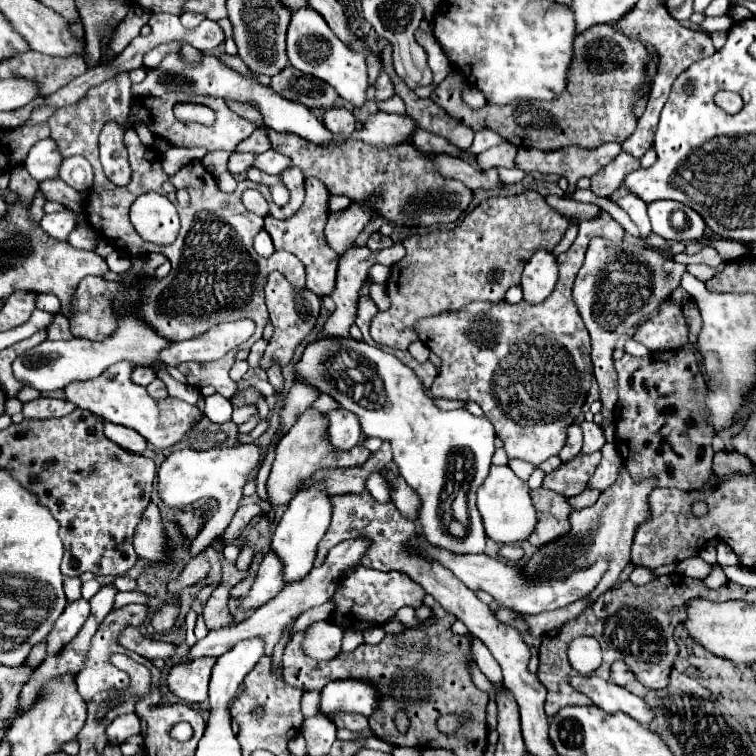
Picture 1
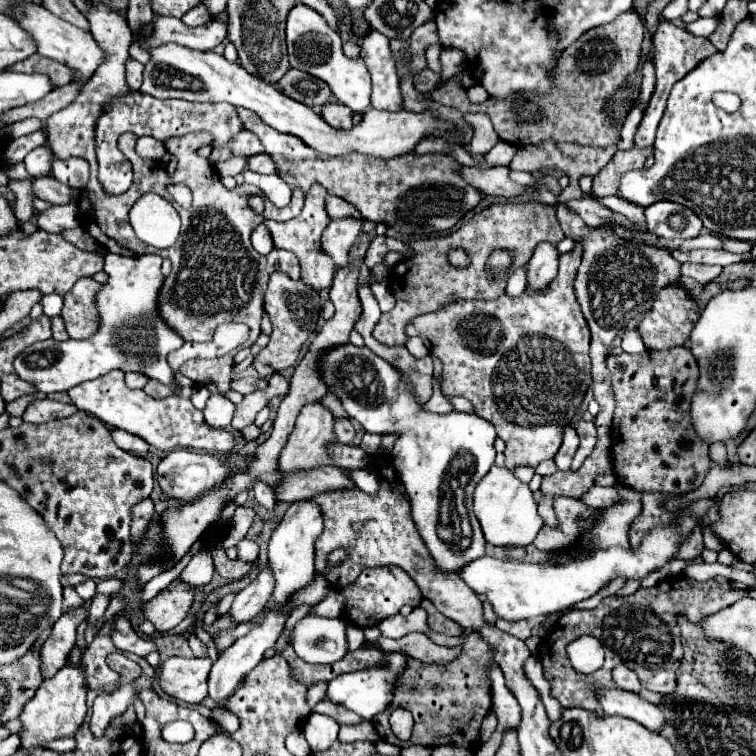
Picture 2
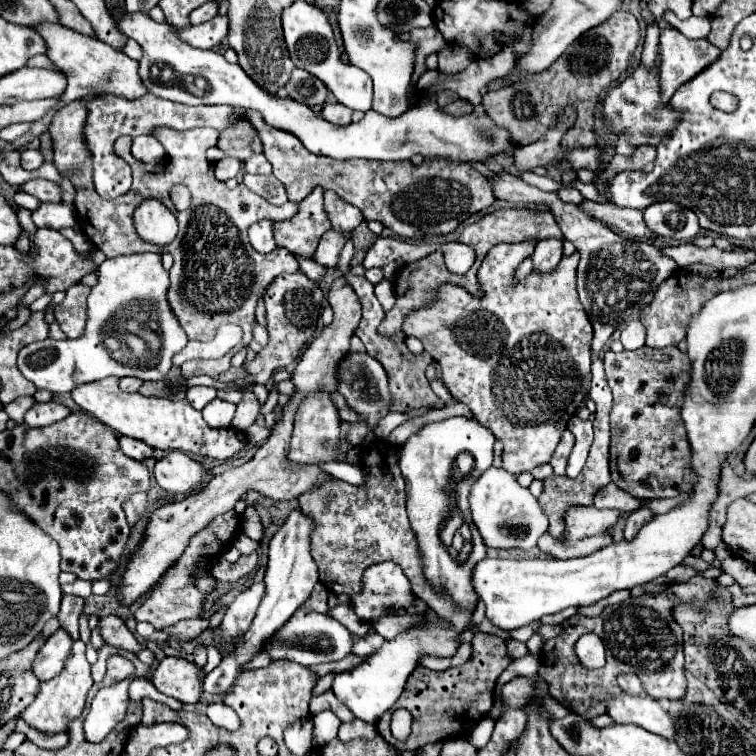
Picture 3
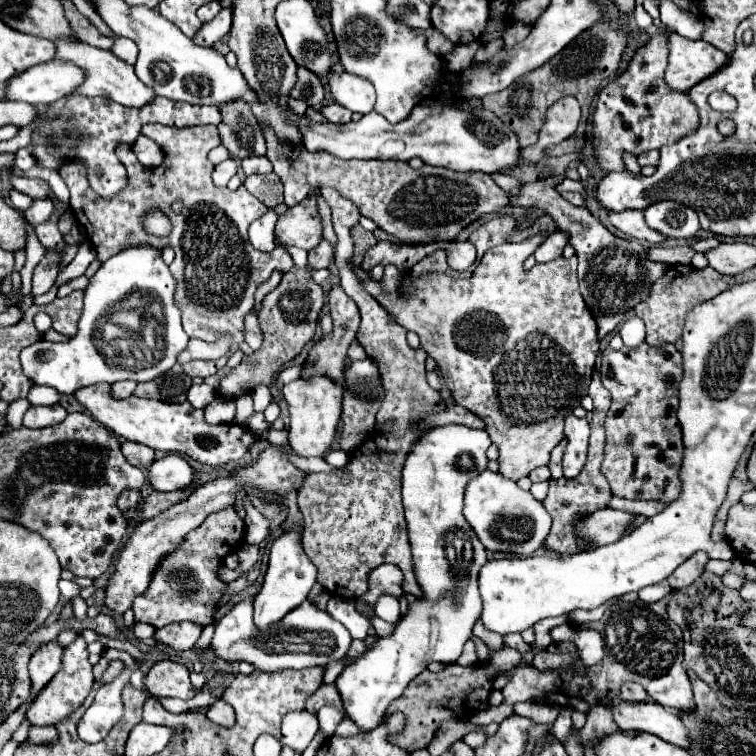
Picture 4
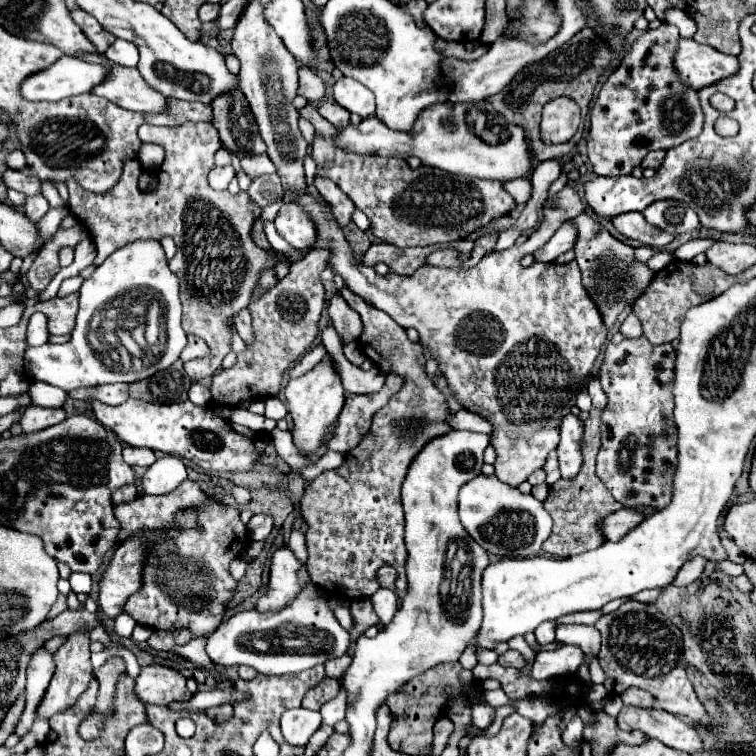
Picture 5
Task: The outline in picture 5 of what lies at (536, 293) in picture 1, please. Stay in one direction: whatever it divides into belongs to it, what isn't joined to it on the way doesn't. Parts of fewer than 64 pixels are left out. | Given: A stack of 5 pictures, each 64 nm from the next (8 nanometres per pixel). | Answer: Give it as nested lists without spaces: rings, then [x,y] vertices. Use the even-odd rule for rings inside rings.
[[[566,220],[554,232],[554,236],[546,242],[546,246],[542,250],[534,252],[534,262],[554,262],[560,254],[564,254],[564,252],[574,248],[576,238],[578,238],[578,228],[572,222]]]

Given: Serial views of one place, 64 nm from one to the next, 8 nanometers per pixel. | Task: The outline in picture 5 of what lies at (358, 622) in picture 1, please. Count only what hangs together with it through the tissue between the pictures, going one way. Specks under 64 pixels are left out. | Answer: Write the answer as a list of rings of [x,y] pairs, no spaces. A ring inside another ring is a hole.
[[[382,566],[378,572],[378,582],[382,584],[382,588],[390,588],[394,590],[394,580],[396,580],[396,572],[390,566]]]

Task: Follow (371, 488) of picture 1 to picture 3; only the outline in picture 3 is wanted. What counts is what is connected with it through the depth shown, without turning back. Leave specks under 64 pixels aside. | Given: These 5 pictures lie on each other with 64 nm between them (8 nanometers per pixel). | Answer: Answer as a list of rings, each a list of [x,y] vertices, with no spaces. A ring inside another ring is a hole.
[[[346,462],[318,464],[318,468],[322,468],[332,478],[338,478],[338,480],[344,480],[344,482],[350,482],[350,484],[362,484],[362,480],[364,480],[362,470],[358,466],[352,466],[352,464],[346,464]]]

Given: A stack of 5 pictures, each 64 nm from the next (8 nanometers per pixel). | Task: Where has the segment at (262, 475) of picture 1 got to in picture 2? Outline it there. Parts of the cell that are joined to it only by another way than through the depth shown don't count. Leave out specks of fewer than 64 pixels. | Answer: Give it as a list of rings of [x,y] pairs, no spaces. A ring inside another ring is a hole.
[[[256,482],[253,485],[253,492],[255,499],[259,504],[263,505],[265,508],[272,510],[276,504],[276,499],[274,498],[274,493],[272,489],[264,482]]]

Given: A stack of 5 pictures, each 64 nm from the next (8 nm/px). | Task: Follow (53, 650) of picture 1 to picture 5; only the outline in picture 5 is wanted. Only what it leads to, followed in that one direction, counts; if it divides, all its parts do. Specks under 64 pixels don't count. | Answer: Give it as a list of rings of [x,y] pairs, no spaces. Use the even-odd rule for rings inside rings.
[[[44,648],[34,652],[30,664],[28,664],[28,680],[26,680],[26,708],[18,720],[16,734],[24,736],[32,728],[32,722],[36,718],[36,708],[50,684],[50,678],[54,674],[54,660],[52,654]]]

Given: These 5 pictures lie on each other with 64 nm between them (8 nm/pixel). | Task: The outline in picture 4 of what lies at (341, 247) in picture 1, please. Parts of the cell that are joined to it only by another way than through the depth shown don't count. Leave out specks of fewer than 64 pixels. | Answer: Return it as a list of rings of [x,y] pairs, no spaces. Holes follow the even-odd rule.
[[[322,240],[316,248],[312,248],[312,250],[308,252],[308,266],[314,268],[314,270],[326,268],[326,266],[330,264],[332,256],[334,256],[334,248],[332,248],[326,240]]]

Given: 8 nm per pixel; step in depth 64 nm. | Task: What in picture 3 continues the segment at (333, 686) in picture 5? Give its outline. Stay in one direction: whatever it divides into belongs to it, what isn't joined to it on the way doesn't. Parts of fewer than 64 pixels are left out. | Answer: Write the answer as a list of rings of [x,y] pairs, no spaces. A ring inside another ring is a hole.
[[[328,690],[328,692],[320,694],[320,696],[312,696],[312,700],[310,700],[310,714],[318,714],[318,712],[322,712],[322,710],[332,710],[332,712],[336,712],[342,722],[354,720],[354,714],[334,696],[332,690]]]

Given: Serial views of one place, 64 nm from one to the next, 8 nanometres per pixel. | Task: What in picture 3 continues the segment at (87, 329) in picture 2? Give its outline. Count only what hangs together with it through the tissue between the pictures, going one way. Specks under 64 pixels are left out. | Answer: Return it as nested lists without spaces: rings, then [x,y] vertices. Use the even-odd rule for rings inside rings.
[[[72,286],[66,292],[68,306],[58,304],[54,308],[56,322],[68,338],[78,338],[82,334],[86,322],[86,292],[90,292],[90,286]]]

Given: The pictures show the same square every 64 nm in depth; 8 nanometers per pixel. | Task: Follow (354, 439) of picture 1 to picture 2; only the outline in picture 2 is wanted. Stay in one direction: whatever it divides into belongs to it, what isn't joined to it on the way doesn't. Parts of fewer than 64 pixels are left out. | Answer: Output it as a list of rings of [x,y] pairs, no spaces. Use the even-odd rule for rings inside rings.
[[[336,418],[336,436],[342,444],[350,444],[352,438],[356,436],[354,432],[354,426],[350,424],[348,418]]]

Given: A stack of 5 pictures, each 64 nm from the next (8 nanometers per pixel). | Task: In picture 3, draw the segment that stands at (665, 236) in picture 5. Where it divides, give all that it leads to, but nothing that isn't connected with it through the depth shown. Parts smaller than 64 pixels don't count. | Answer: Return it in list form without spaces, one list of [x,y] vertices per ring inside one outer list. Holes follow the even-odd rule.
[[[582,202],[580,204],[584,208],[586,214],[594,216],[596,220],[608,224],[608,226],[616,226],[618,230],[626,232],[628,236],[634,236],[638,240],[654,240],[656,236],[648,230],[648,226],[644,224],[642,212],[640,210],[626,210],[626,208],[614,208],[612,204],[598,204],[598,202]]]

